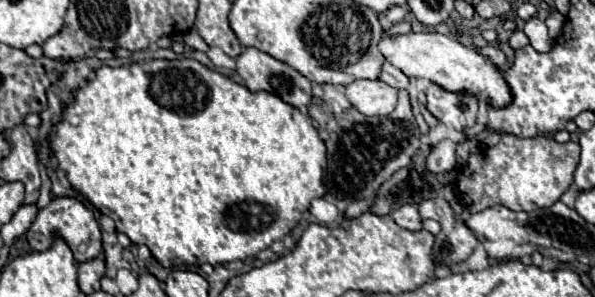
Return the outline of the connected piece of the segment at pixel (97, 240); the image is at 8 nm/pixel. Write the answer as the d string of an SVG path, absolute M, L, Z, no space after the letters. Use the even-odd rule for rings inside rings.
M53 197L53 201L47 207L39 209L35 221L31 223L31 227L27 231L27 241L31 245L31 251L47 249L53 241L53 235L61 235L67 241L67 245L71 247L71 251L79 263L99 257L99 251L103 249L101 247L101 229L93 217L93 211L87 209L75 197Z

